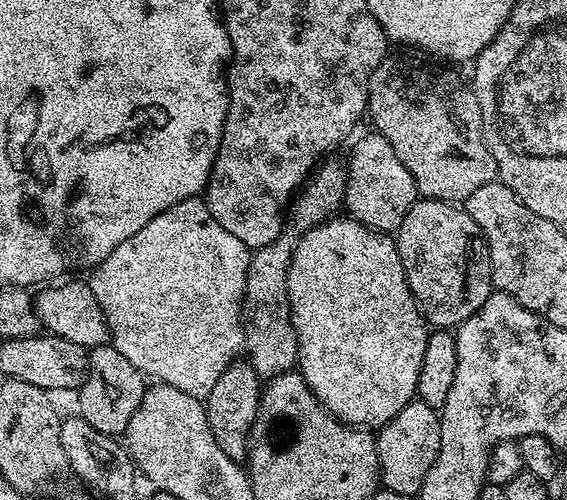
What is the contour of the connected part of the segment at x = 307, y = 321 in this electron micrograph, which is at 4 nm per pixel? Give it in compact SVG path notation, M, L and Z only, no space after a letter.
M347 214L333 215L323 220L321 224L312 225L297 239L296 249L290 258L286 286L288 287L288 305L292 311L292 325L296 331L298 371L301 378L307 382L308 389L315 394L317 401L328 407L327 415L339 420L342 424L365 430L379 430L390 423L416 396L418 370L422 370L422 354L426 354L426 342L430 331L420 305L412 297L395 239L383 232L375 232L373 228L366 227L362 222L352 219Z

